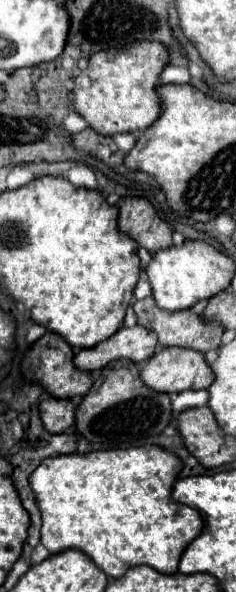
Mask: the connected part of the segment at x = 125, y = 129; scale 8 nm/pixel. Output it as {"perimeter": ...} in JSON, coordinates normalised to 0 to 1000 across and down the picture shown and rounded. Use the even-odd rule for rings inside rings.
{"perimeter":[[[559,69],[500,83],[424,86],[381,96],[381,113],[322,130],[314,181],[415,225],[492,228],[610,221],[678,198],[686,171],[661,144],[712,103],[720,86],[678,69]]]}

